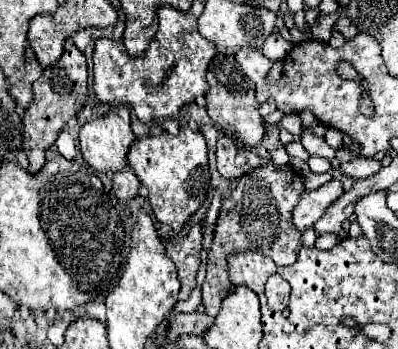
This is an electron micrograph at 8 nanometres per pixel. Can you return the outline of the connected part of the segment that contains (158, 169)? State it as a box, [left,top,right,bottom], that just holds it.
[128,126,210,234]

